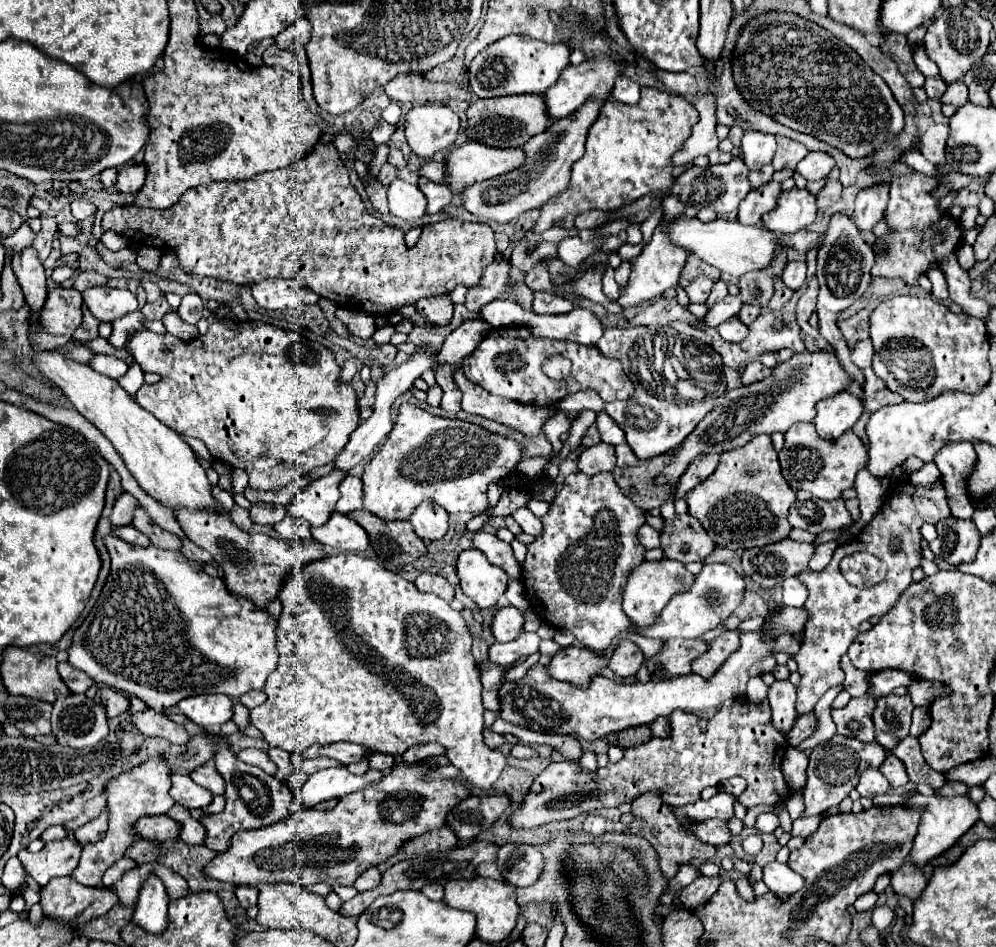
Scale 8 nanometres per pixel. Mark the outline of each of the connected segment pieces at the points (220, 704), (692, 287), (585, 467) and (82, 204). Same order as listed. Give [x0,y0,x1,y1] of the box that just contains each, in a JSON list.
[[176,693,234,729],[686,275,714,303],[578,443,616,475],[70,199,96,221]]

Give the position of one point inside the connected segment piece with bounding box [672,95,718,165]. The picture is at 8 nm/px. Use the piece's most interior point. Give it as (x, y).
(703, 140)

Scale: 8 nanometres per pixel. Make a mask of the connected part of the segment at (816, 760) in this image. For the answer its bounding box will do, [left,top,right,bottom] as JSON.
[804,735,886,815]

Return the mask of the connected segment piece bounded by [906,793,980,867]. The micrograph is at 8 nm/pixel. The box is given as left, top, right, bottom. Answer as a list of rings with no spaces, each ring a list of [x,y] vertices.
[[[916,793],[914,797],[908,799],[906,805],[908,807],[922,807],[918,833],[914,837],[914,847],[910,851],[910,857],[918,867],[924,867],[928,861],[932,861],[934,857],[944,853],[946,849],[950,849],[980,819],[978,807],[976,807],[976,803],[972,803],[972,799],[968,795],[958,795],[958,797],[932,795],[932,797],[926,797],[926,795]]]

